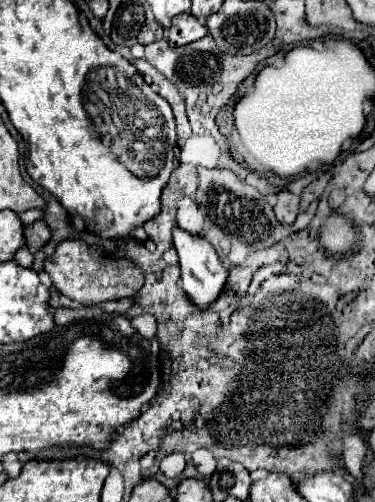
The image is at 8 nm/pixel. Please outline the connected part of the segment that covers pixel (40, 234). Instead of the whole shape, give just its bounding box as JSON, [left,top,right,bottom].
[26,221,52,249]

